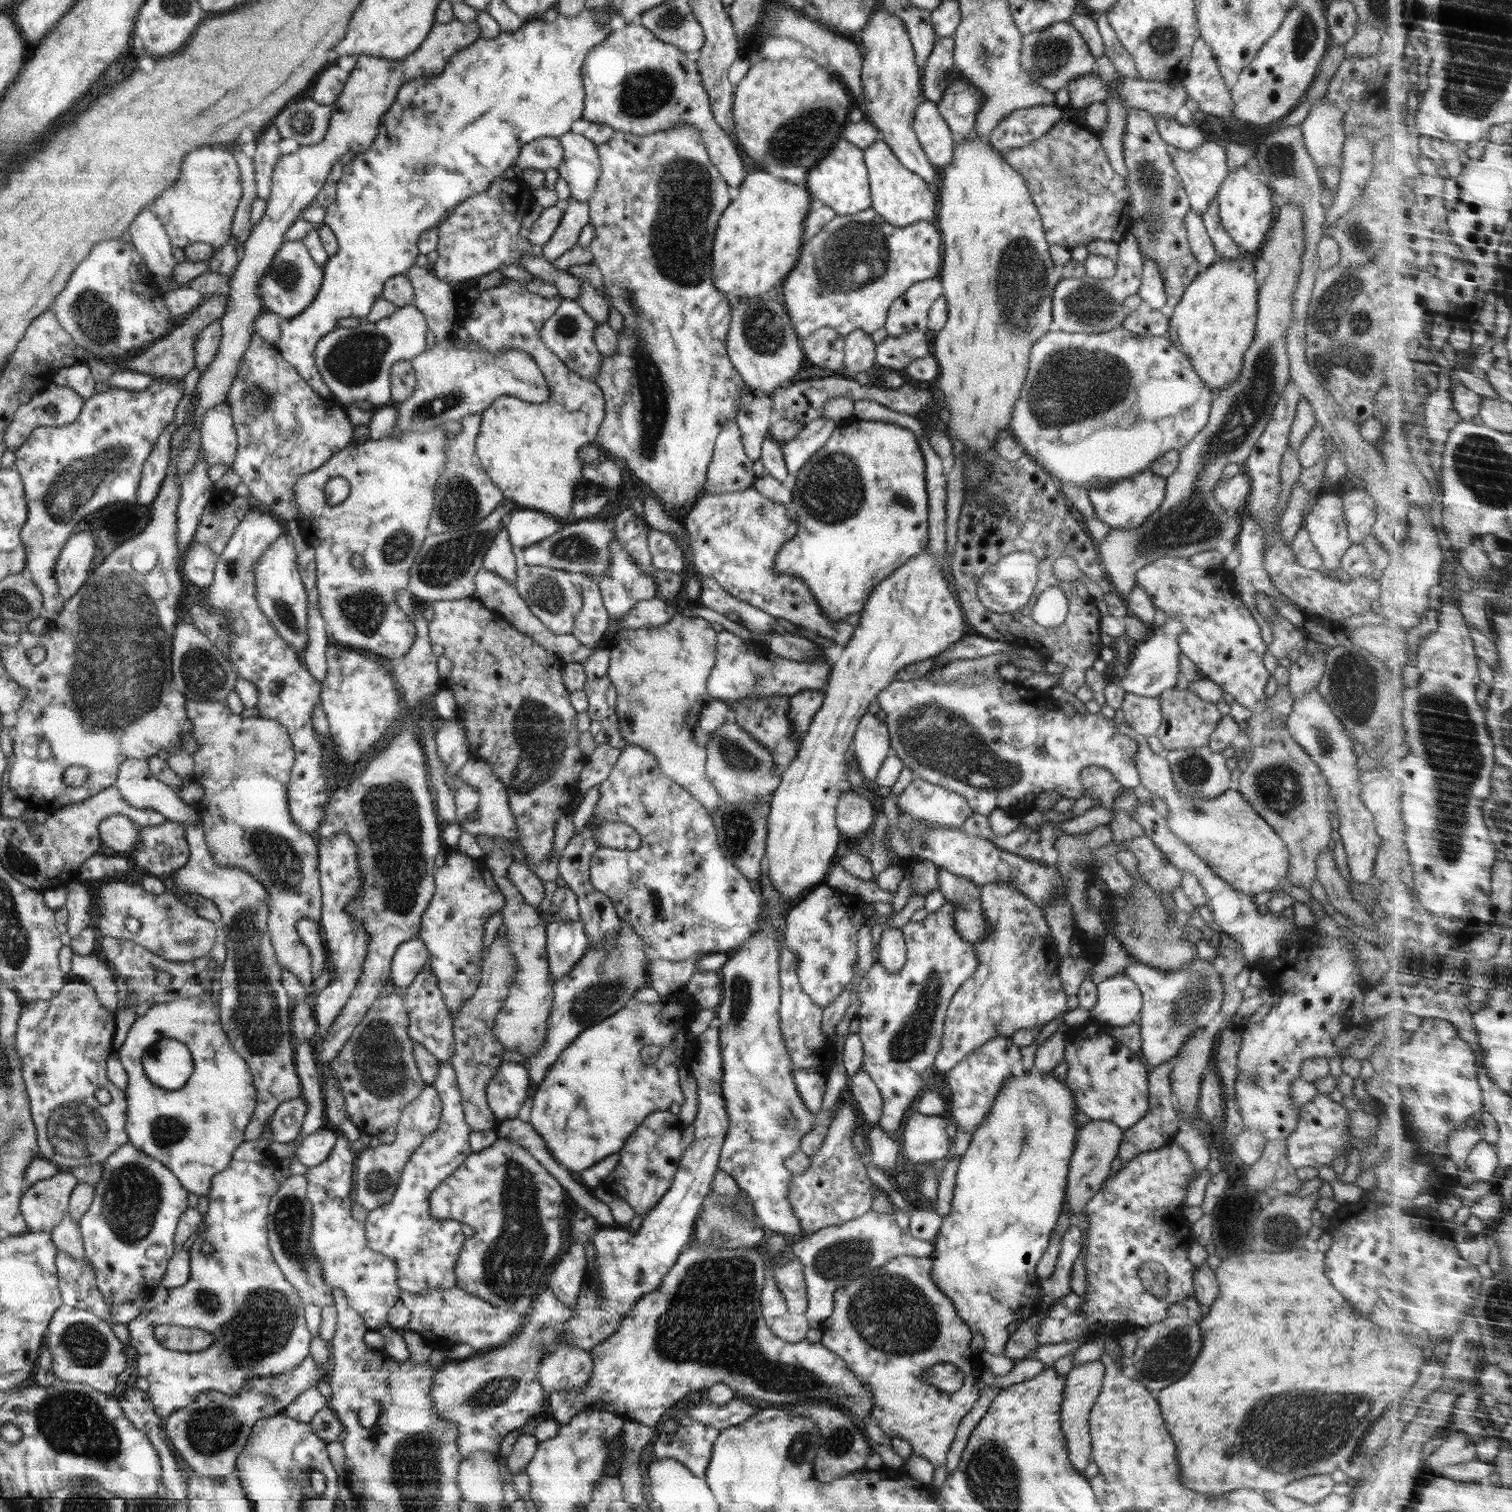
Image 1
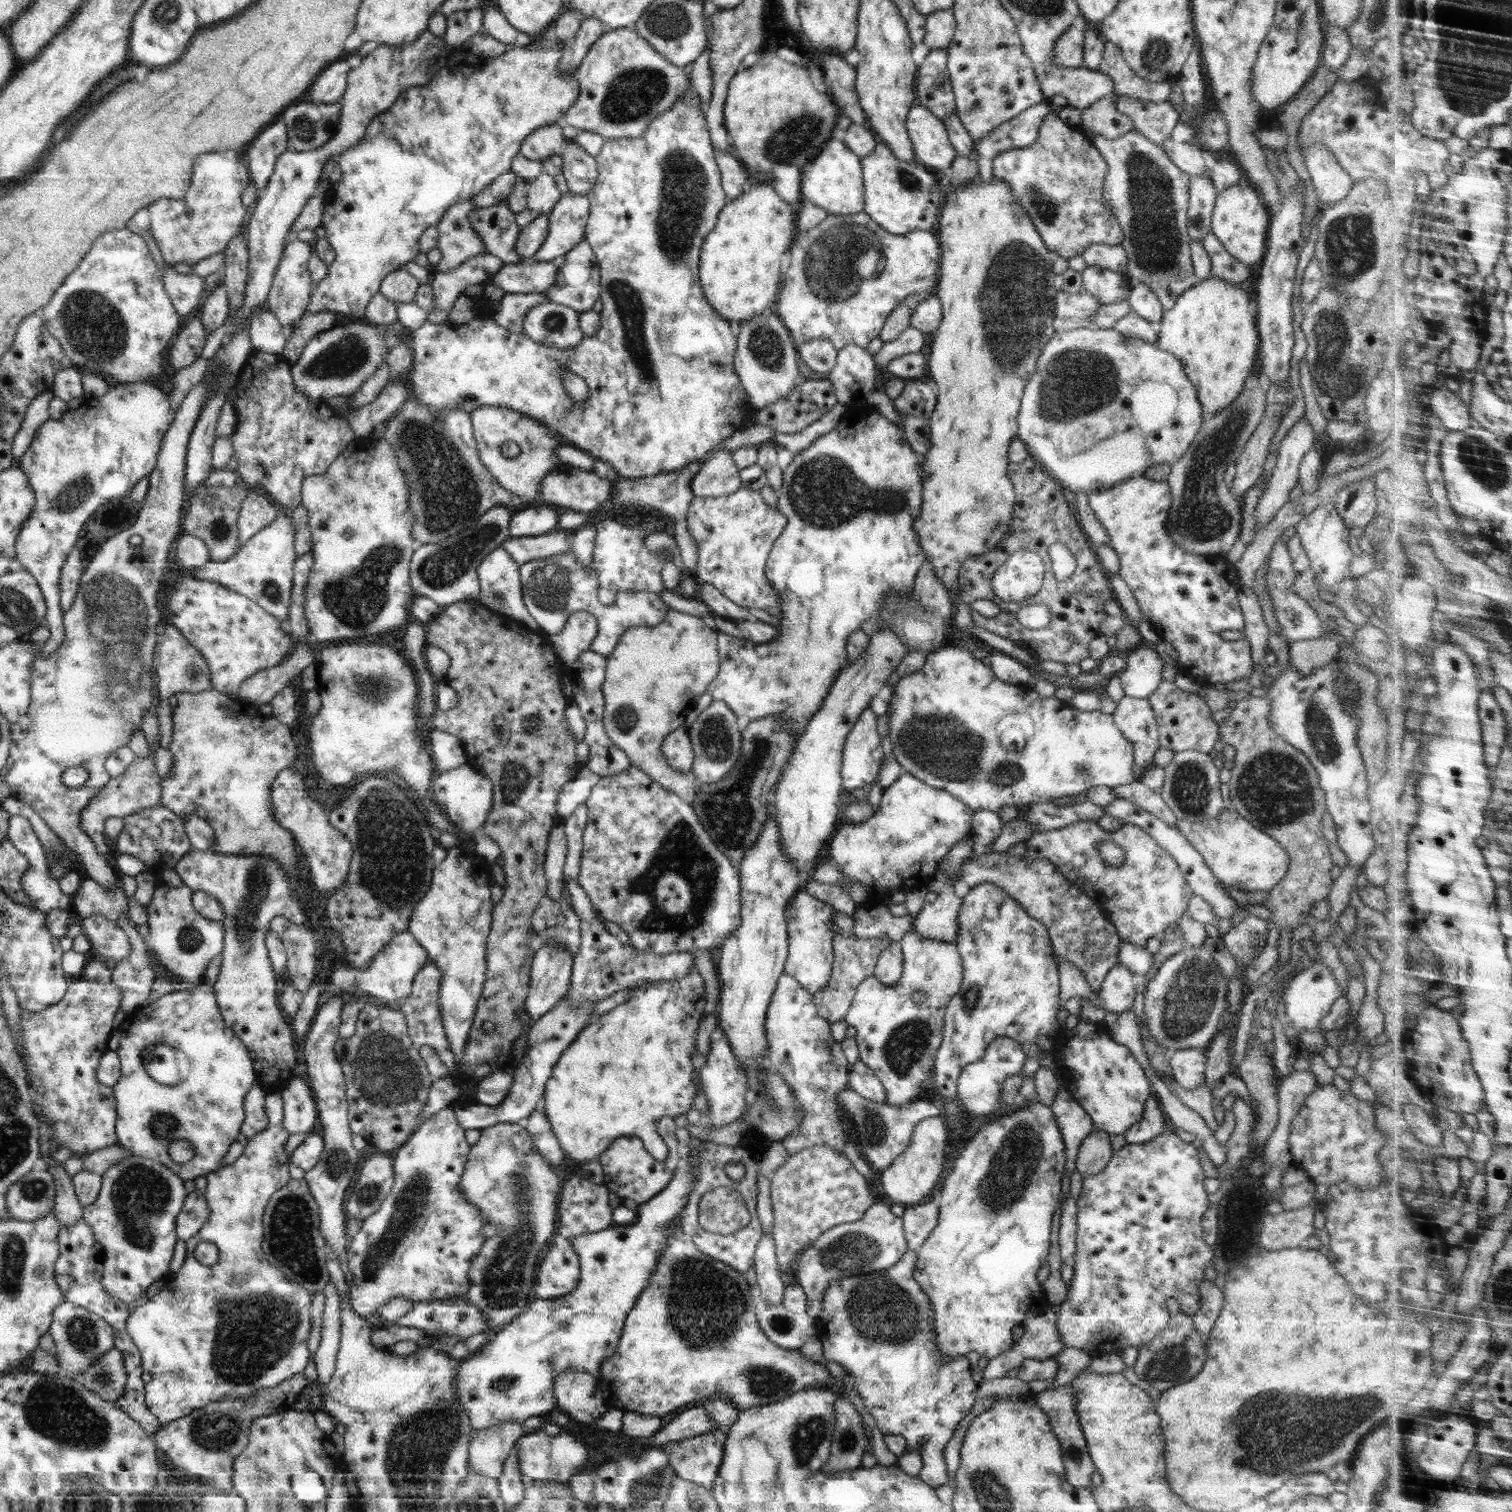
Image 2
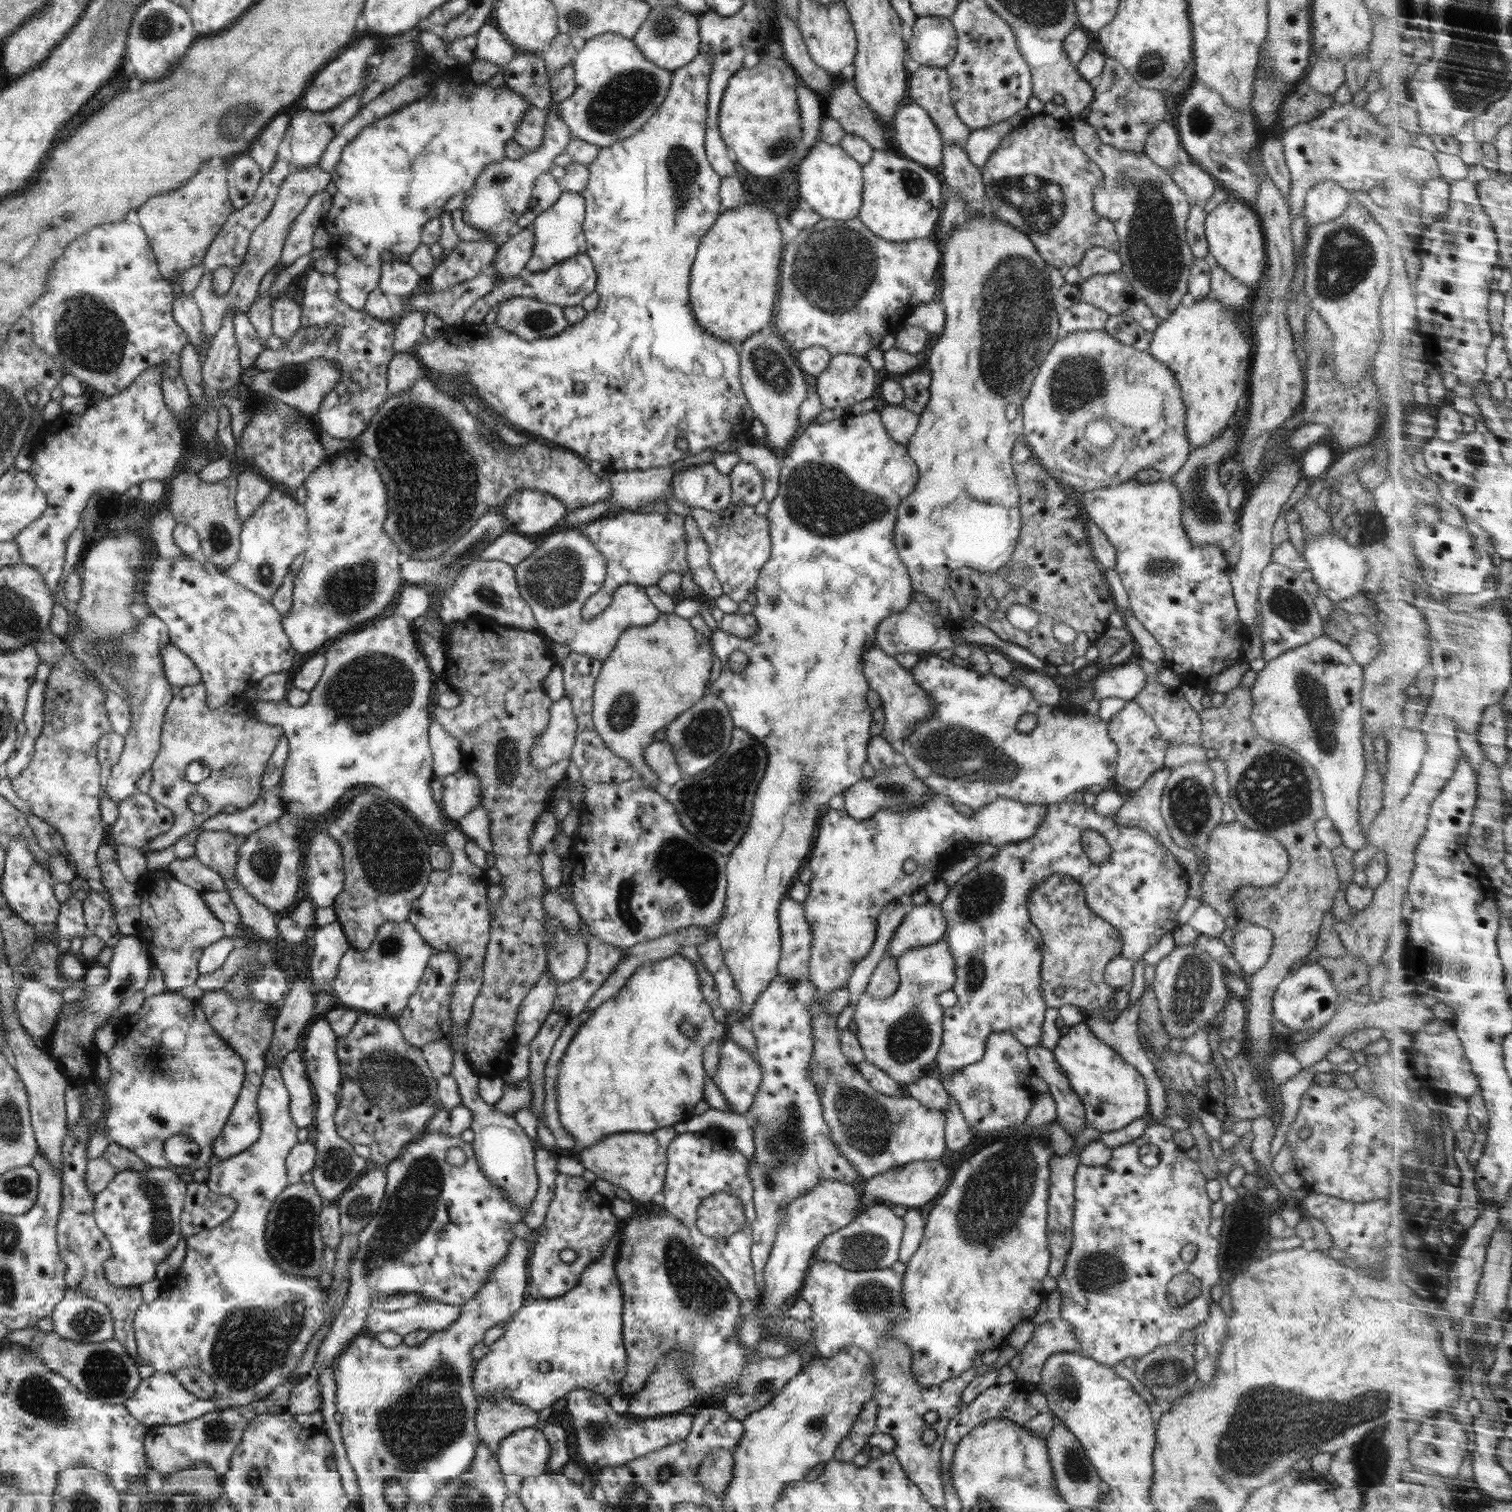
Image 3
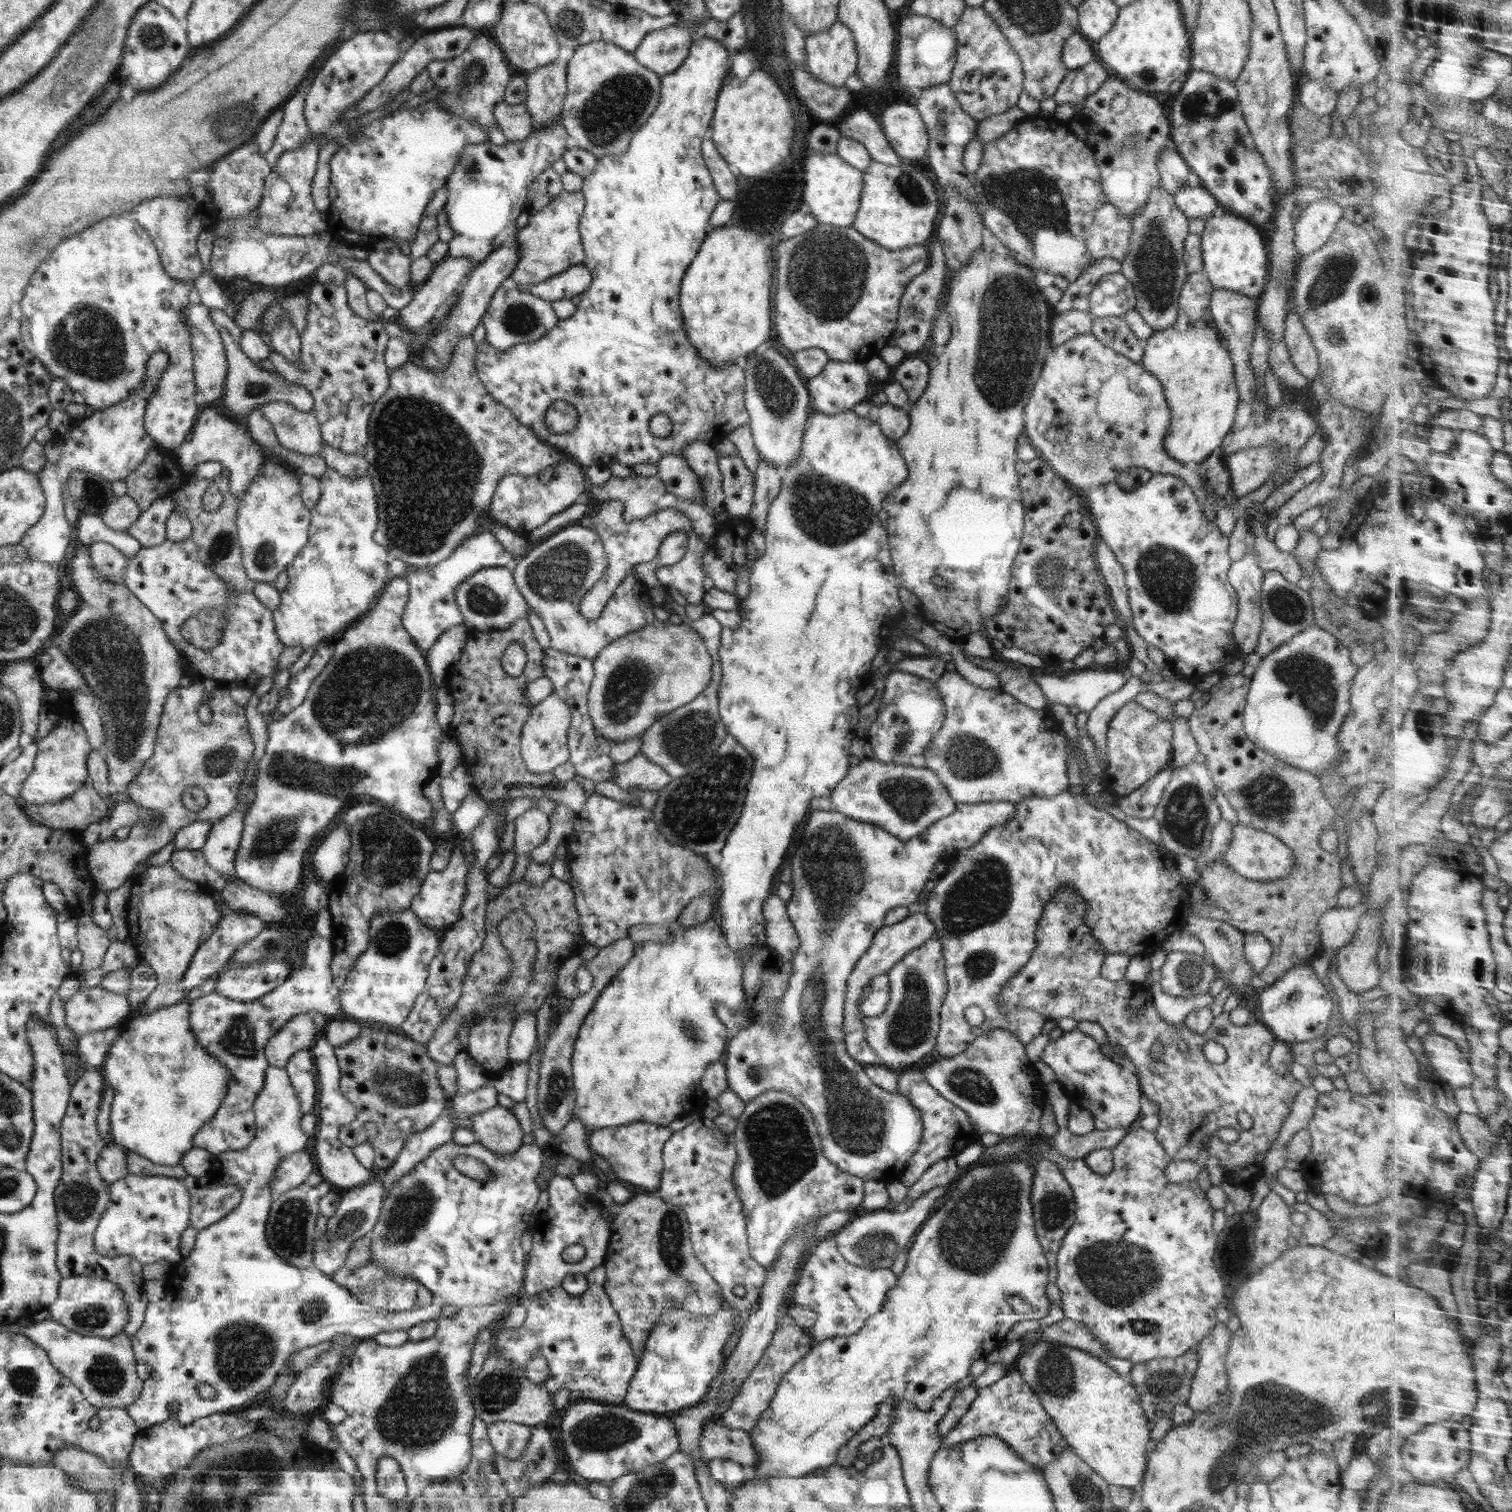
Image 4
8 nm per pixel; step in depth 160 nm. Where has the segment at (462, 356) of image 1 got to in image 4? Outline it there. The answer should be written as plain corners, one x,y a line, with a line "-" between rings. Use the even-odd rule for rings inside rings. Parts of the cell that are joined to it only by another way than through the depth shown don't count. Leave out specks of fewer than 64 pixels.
696,37
691,42
688,56
682,64
670,74
661,76
661,91
657,107
646,119
646,122
639,127
631,136
628,150
622,156
606,155
597,159
596,168
592,174
583,177
583,187
581,188
585,200
584,213
579,221
580,237
582,247
585,250
584,267
590,271
592,282
590,286
580,294
580,303
577,311
567,319
560,319
554,328
551,328
544,337
530,343
519,343
508,351
498,351
498,349
488,345
486,340
479,344
480,351
475,358
475,367
479,379
486,387
488,394
493,399
501,402
513,415
514,418
524,426
532,429
535,435
552,447
559,449
568,455
574,462
579,463
585,469
592,465
608,467
610,463
632,466
640,463
655,465
657,460
664,453
681,456
681,450
692,441
702,441
706,444
716,444
726,438
739,426
749,424
749,414
745,407
744,385
745,370
736,364
723,364
723,366
713,366
710,360
704,360
699,355
696,347
688,341
684,319
681,317
679,307
679,292
681,282
688,266
694,260
696,253
701,248
702,242
712,233
712,212
720,197
716,192
712,177
705,165
701,144
703,136
714,118
715,102
717,94
728,78
729,56
727,48
720,42
712,38
-
555,400
565,400
578,410
578,424
572,432
564,432
560,435
550,433
545,426
542,426
542,419
549,406
-
655,414
666,414
672,420
673,429
670,436
662,438
654,436
649,431
650,418

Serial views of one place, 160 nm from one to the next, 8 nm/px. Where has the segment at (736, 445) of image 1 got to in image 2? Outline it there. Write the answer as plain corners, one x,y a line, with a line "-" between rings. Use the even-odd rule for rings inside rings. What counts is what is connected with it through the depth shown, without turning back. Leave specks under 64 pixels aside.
719,450
700,467
692,481
693,495
700,498
718,498
732,494
742,487
740,468
733,463
732,452

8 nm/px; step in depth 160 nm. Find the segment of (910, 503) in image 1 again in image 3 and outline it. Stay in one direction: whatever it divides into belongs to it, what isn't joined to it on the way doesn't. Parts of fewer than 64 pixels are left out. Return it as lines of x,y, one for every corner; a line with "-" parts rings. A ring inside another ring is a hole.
878,409
860,415
846,413
839,419
809,424
794,437
782,462
779,489
774,500
769,504
769,511
765,514
769,524
771,553
768,560
762,565
755,584
757,604
751,614
757,620
756,634
748,638
740,638
716,629
711,635
711,644
714,646
716,656
722,662
722,669
718,680
714,680
710,686
710,695
723,700
728,711
730,711
734,727
741,728
754,736
754,739
766,747
766,753
768,753
768,764
764,778
761,780
753,800
754,810
752,820
750,820
750,828
746,829
736,848
733,848
728,855
729,859
725,870
727,891
723,915
712,930
713,935
719,940
724,962
728,965
737,991
741,994
741,1003
743,1004
739,1012
734,1012
729,1017
729,1023
745,1020
747,1012
752,1008
756,999
763,990
766,990
770,981
778,976
778,963
782,952
778,907
781,900
788,896
788,892
795,882
795,876
800,870
800,865
807,860
811,852
820,812
828,806
828,802
833,796
843,793
849,786
864,779
862,764
868,760
868,742
872,740
870,727
874,710
869,707
867,702
867,693
870,688
864,676
863,654
875,642
877,626
887,616
906,611
906,608
911,605
911,592
914,591
906,565
898,556
893,536
895,535
897,508
900,501
916,490
919,478
918,467
908,454
905,445
892,440
892,437
886,432
-
734,650
740,650
748,656
748,664
741,672
733,672
727,666
727,660

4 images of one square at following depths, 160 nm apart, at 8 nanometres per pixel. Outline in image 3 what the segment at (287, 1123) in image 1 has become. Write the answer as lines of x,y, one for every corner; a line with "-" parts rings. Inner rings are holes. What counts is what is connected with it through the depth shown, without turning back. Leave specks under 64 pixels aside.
300,1050
289,1052
279,1066
289,1092
289,1111
298,1128
315,1122
315,1094

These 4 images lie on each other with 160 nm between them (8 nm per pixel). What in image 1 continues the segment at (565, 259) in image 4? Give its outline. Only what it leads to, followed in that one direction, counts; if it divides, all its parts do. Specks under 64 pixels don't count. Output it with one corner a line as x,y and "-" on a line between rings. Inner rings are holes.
572,200
563,203
564,216
556,228
554,235
542,248
544,259
554,260
560,258
563,253
574,249
578,244
582,229
589,222
589,206
586,201

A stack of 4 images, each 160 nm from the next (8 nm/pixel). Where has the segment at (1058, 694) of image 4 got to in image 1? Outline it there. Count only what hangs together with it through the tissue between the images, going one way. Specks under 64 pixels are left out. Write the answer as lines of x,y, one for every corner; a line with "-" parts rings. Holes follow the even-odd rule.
1169,617
1162,627
1152,627
1151,637
1137,642
1129,665
1121,667
1124,674
1120,679
1119,687
1126,693
1151,698
1160,696
1164,690
1176,687
1178,676
1180,676
1178,653
1181,651
1178,635
1183,628
1184,625
1177,618

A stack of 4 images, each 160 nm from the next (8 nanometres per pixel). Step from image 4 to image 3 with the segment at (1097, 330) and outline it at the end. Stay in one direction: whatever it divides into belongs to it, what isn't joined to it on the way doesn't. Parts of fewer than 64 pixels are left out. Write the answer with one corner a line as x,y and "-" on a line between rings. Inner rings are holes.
1127,312
1110,315
1104,330
1116,341
1134,347
1136,351
1147,351
1151,344
1151,334
1146,333

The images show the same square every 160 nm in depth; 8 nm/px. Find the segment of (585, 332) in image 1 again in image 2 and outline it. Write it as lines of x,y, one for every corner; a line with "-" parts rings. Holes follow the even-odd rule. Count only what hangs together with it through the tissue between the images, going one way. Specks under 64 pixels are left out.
552,301
532,307
523,318
524,335
546,348
570,350
580,346
584,334
579,325
579,312

